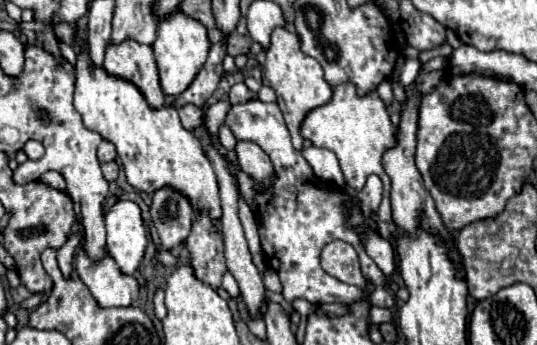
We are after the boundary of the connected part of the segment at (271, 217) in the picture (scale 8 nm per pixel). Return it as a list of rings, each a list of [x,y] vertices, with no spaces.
[[[248,100],[244,104],[234,104],[224,120],[224,126],[228,126],[238,142],[248,140],[256,142],[266,154],[270,156],[276,178],[266,188],[260,189],[258,182],[254,180],[256,190],[255,202],[258,204],[258,232],[262,242],[262,252],[266,258],[266,264],[276,270],[280,282],[282,282],[282,296],[288,302],[294,302],[298,298],[304,298],[308,302],[342,302],[350,304],[354,300],[364,298],[364,292],[358,286],[344,284],[330,274],[326,274],[320,268],[320,252],[322,248],[332,240],[344,240],[352,244],[360,256],[362,274],[376,284],[376,290],[370,294],[370,304],[396,304],[394,294],[388,292],[386,276],[380,272],[376,262],[364,252],[364,246],[360,244],[360,236],[356,230],[348,228],[344,224],[344,198],[346,194],[336,186],[326,186],[326,192],[316,192],[314,186],[314,172],[306,158],[294,150],[290,142],[288,128],[284,124],[282,112],[278,104],[266,104],[262,100]]]

